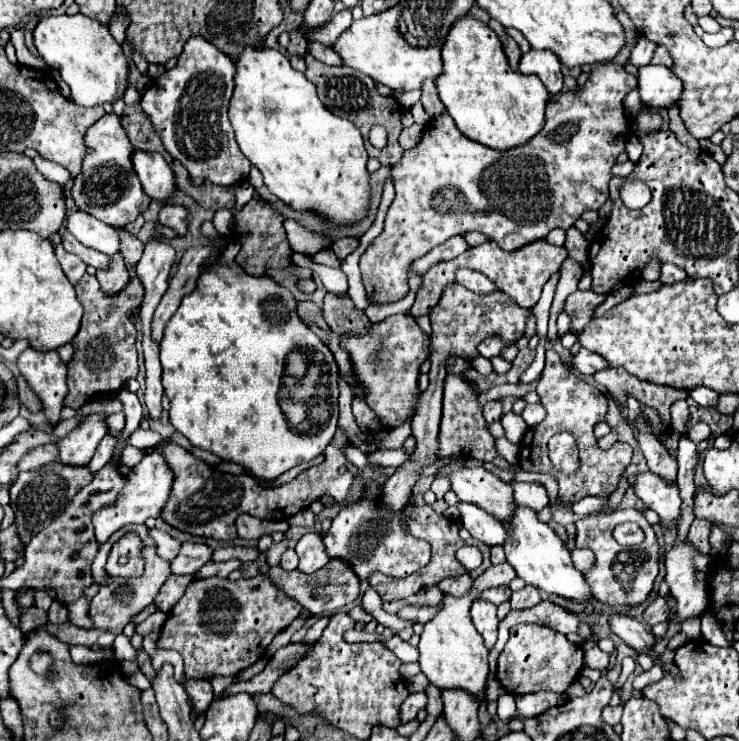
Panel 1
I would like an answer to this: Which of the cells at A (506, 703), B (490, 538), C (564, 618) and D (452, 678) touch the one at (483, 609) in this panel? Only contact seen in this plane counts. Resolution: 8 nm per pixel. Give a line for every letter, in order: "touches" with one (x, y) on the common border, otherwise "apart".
A: apart
B: apart
C: touches (497, 635)
D: touches (475, 627)

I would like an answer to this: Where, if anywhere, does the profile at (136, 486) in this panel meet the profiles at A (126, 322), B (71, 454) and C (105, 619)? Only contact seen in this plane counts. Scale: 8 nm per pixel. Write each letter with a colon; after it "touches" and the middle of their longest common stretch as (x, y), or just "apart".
A: apart
B: apart
C: touches (119, 529)

